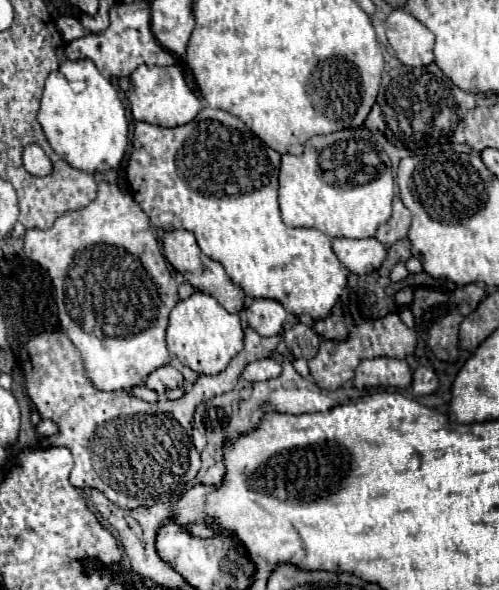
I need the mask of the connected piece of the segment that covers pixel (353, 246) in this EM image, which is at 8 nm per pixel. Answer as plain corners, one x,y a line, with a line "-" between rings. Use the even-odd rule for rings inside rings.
337,237
333,239
333,251
341,265
355,275
367,275
375,271
387,255
385,245
377,239

